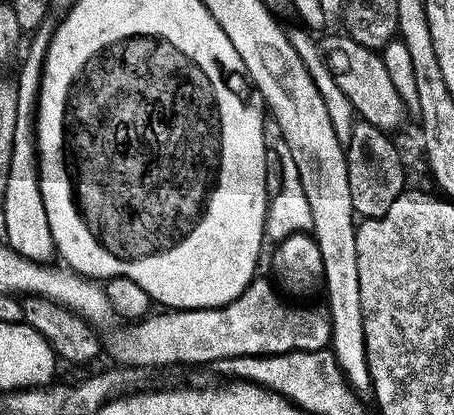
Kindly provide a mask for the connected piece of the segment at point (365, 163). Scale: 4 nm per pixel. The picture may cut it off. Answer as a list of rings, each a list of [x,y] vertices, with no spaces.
[[[358,118],[351,126],[351,142],[345,147],[348,162],[348,190],[352,190],[352,206],[362,218],[388,214],[388,206],[407,187],[406,172],[402,169],[402,156],[383,129]]]

